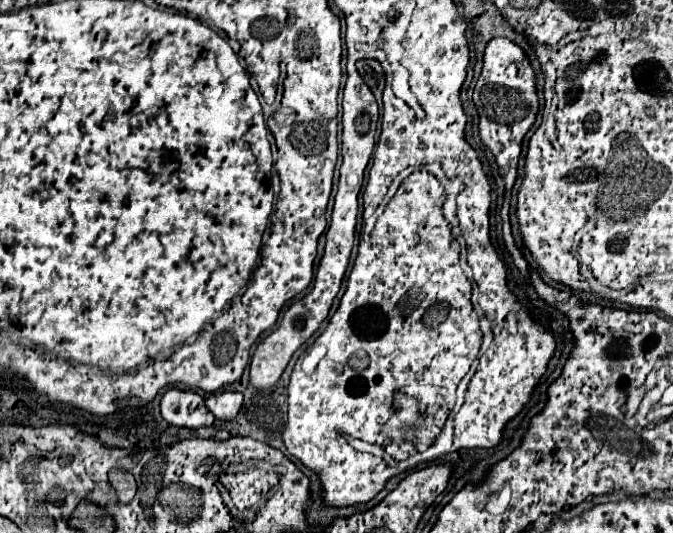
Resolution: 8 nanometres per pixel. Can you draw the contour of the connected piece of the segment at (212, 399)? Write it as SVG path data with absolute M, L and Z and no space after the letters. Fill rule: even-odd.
M217 392L207 396L205 400L207 408L213 412L215 418L219 420L233 420L237 416L237 412L241 410L243 404L243 394L241 392Z

